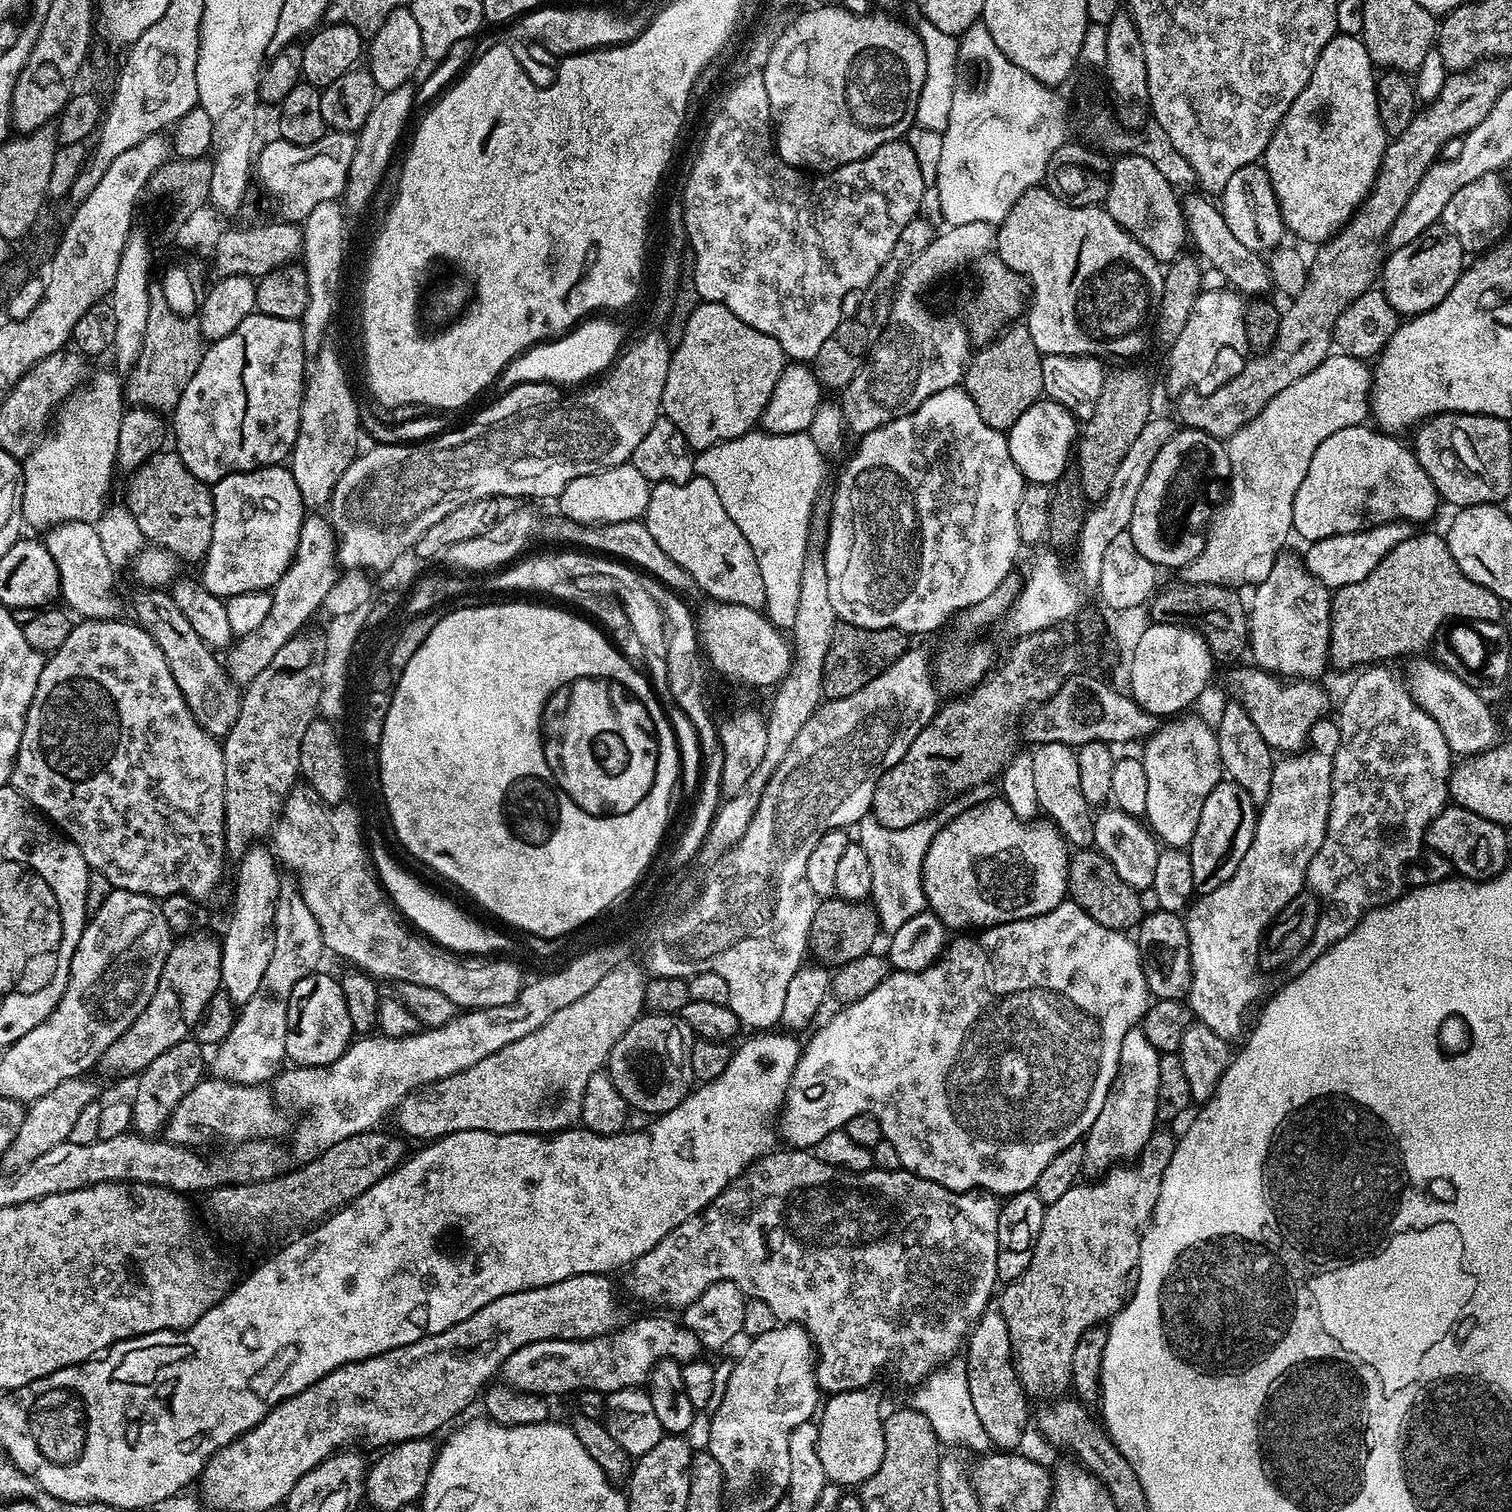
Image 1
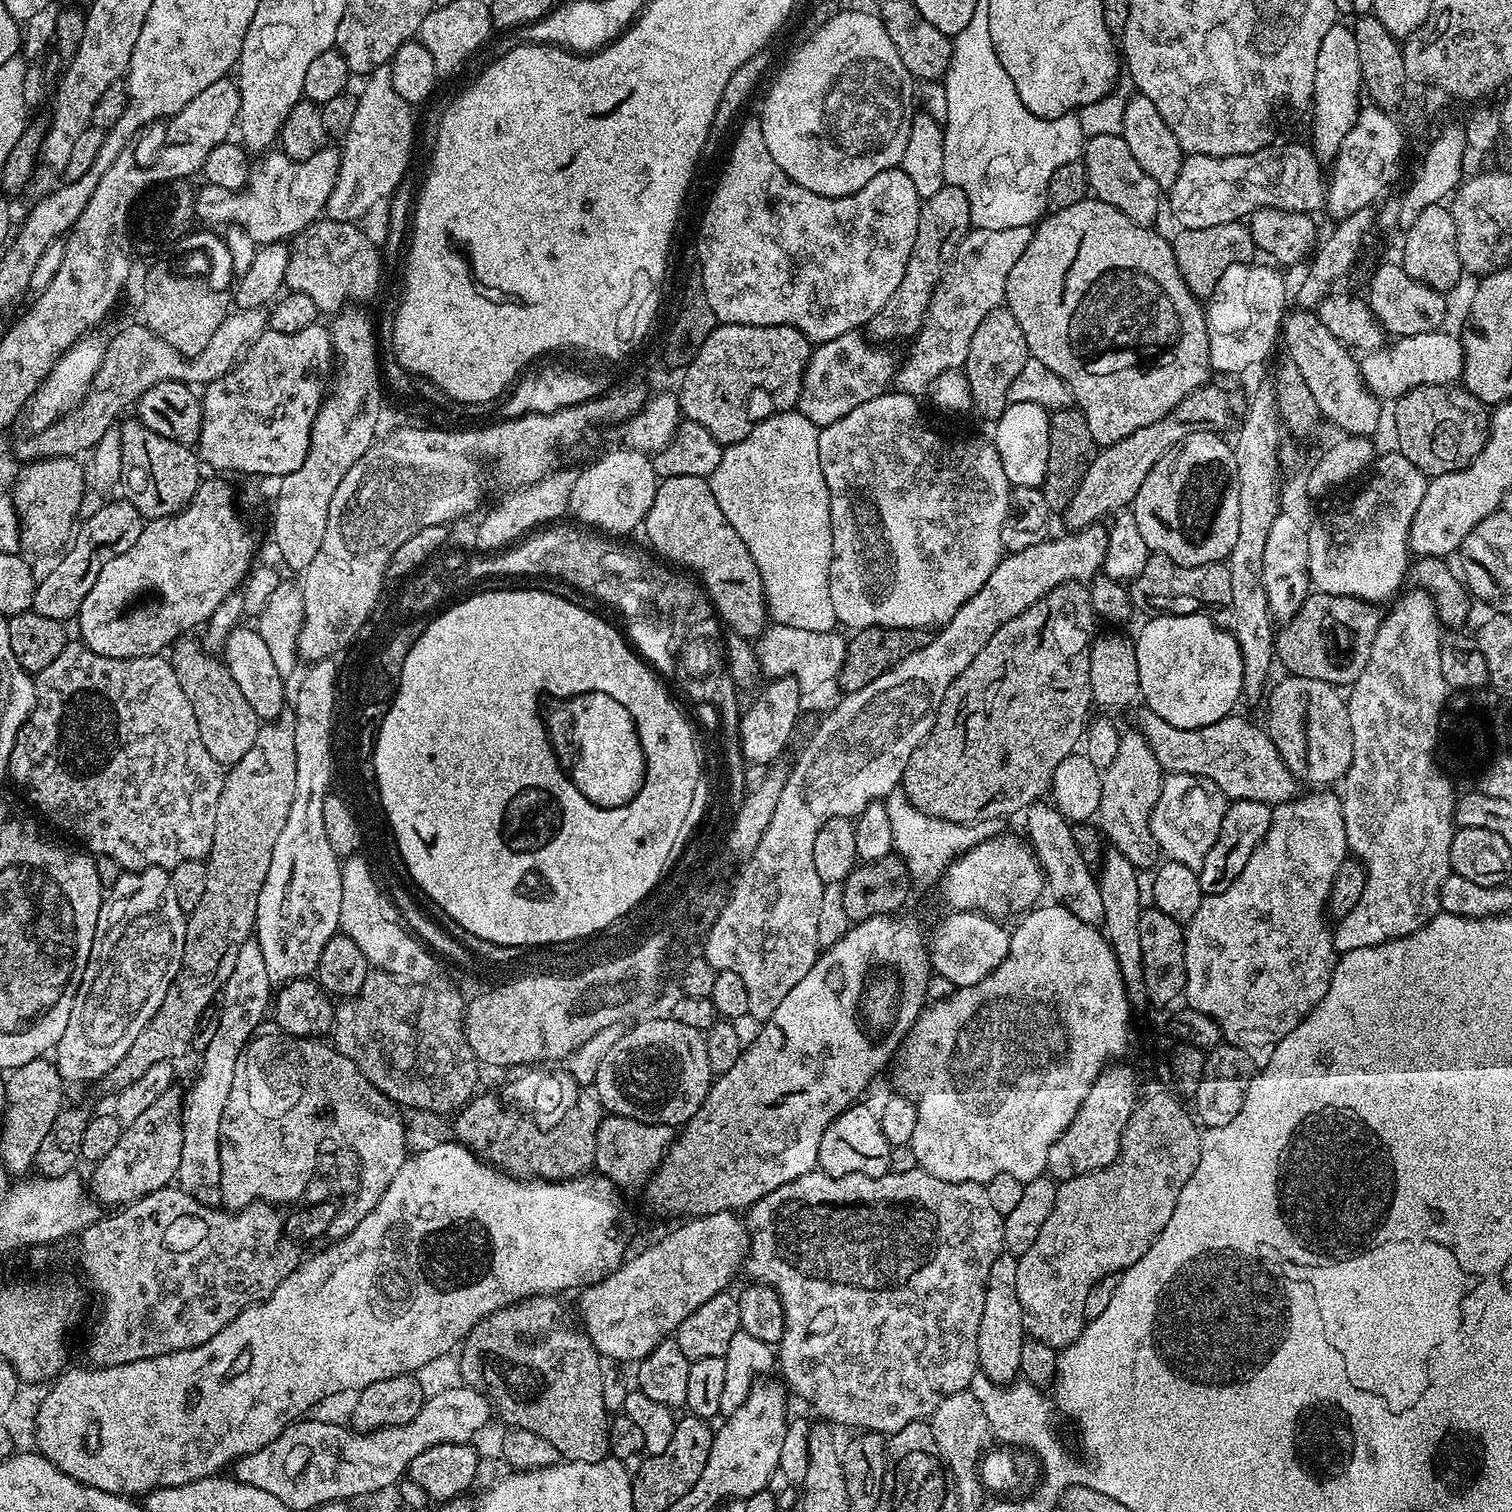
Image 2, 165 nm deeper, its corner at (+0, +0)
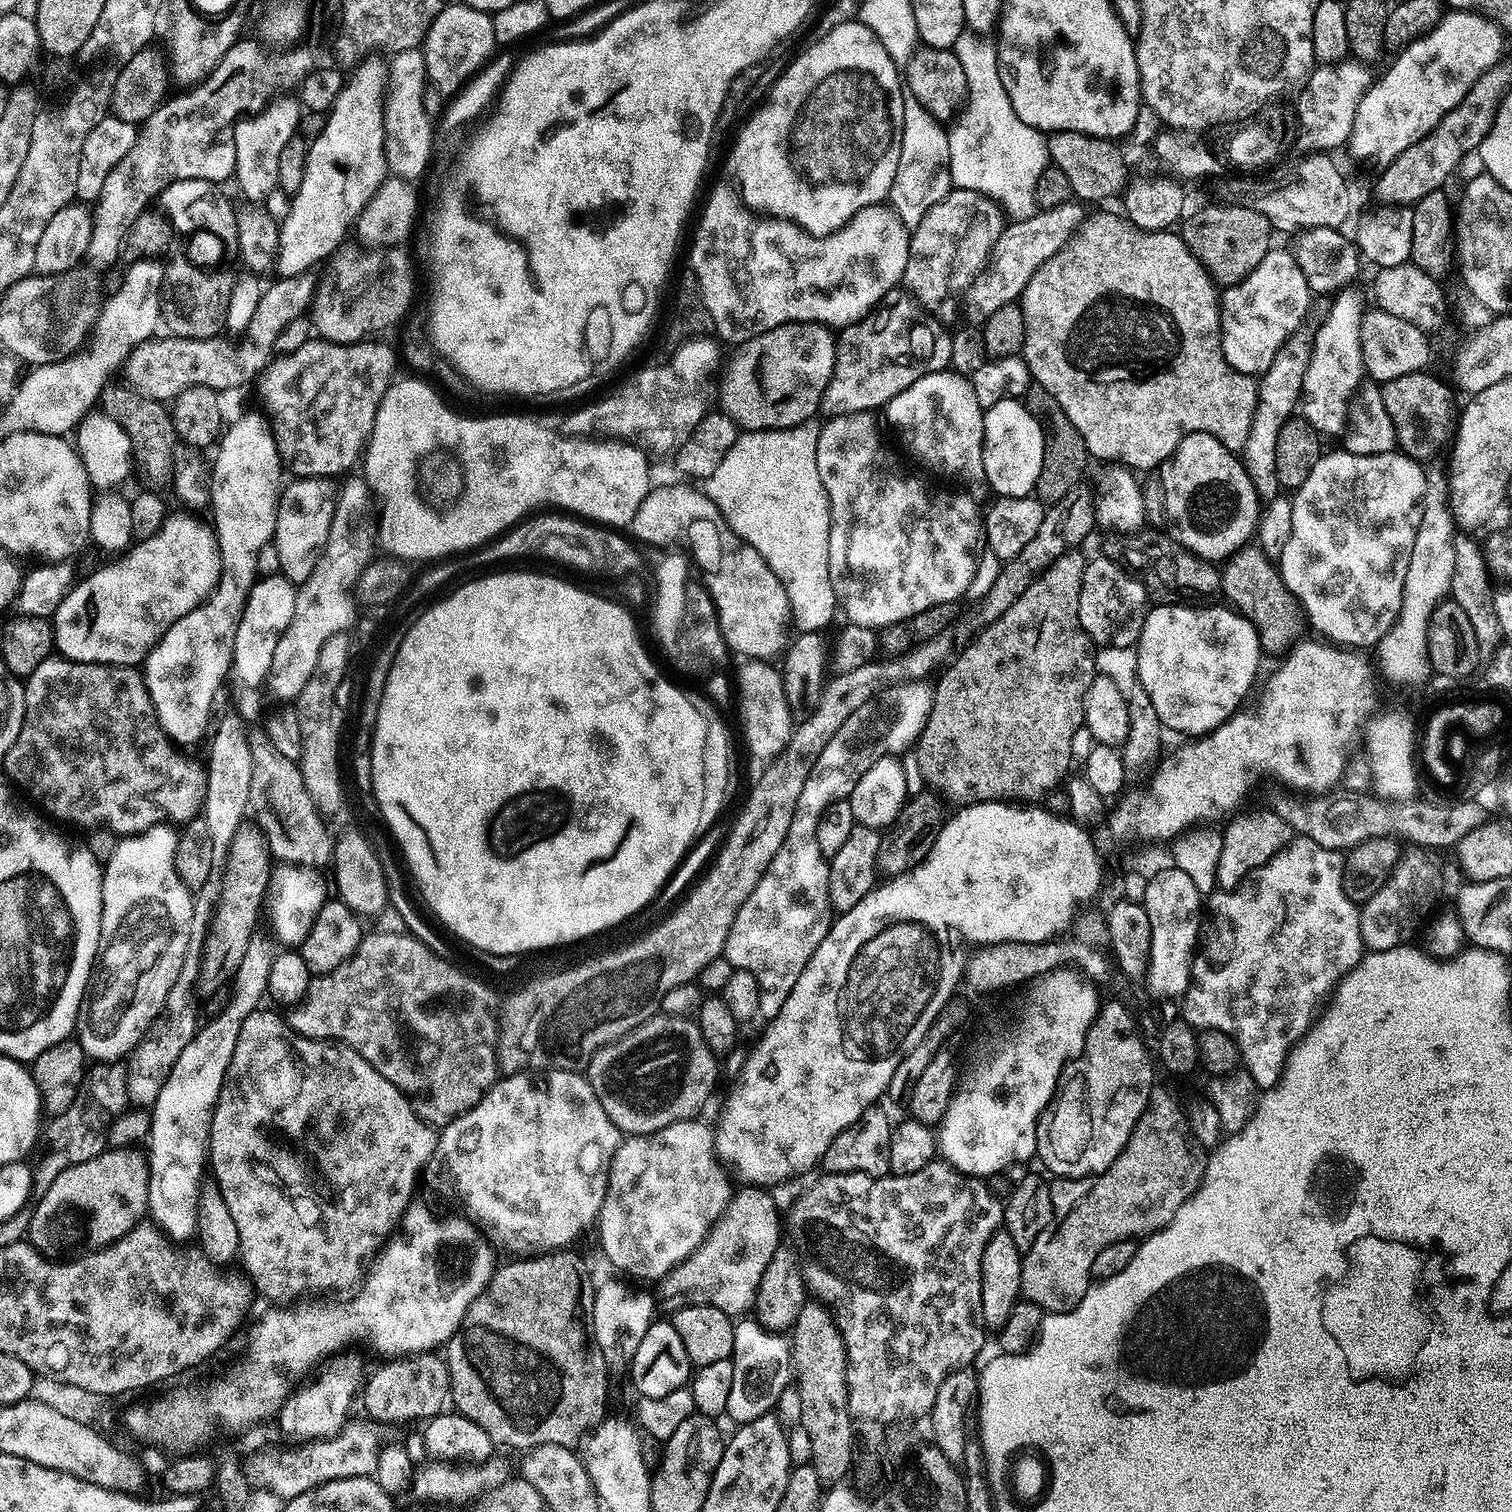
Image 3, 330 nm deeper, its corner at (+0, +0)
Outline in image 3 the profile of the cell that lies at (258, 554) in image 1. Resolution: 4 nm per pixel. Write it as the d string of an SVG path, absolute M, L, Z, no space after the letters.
M173 511L171 514L168 514L162 522L161 528L152 537L137 539L127 549L127 552L123 555L125 557L121 561L118 560L114 564L108 564L105 568L98 569L97 572L90 573L81 584L80 581L75 583L71 591L64 596L64 601L56 607L55 613L50 620L54 648L63 659L71 660L75 664L143 665L145 658L150 654L150 650L162 639L166 634L166 630L170 630L170 626L174 626L174 622L178 622L178 618L190 614L190 610L194 610L199 604L203 604L208 600L214 590L214 585L220 578L220 551L216 546L216 537L209 533L207 536L203 528L196 521L188 517L191 515L187 511L179 511L176 513Z

